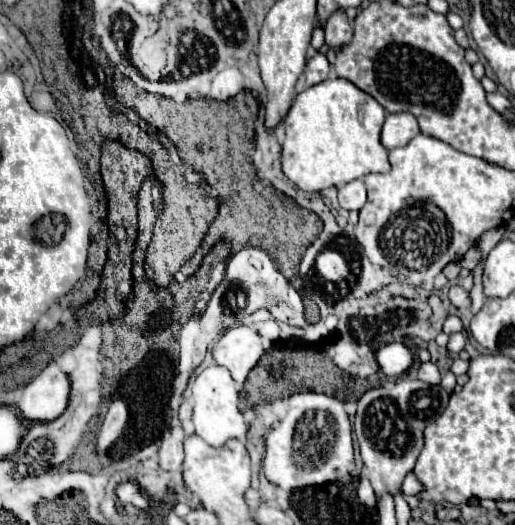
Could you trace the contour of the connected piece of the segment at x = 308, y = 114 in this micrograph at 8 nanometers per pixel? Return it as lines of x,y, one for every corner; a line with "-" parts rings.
332,78
300,92
284,118
284,142
280,148
282,172
304,192
320,192
332,186
348,184
350,180
362,178
372,172
390,172
388,150
380,144
380,130
384,124
384,108
350,80

